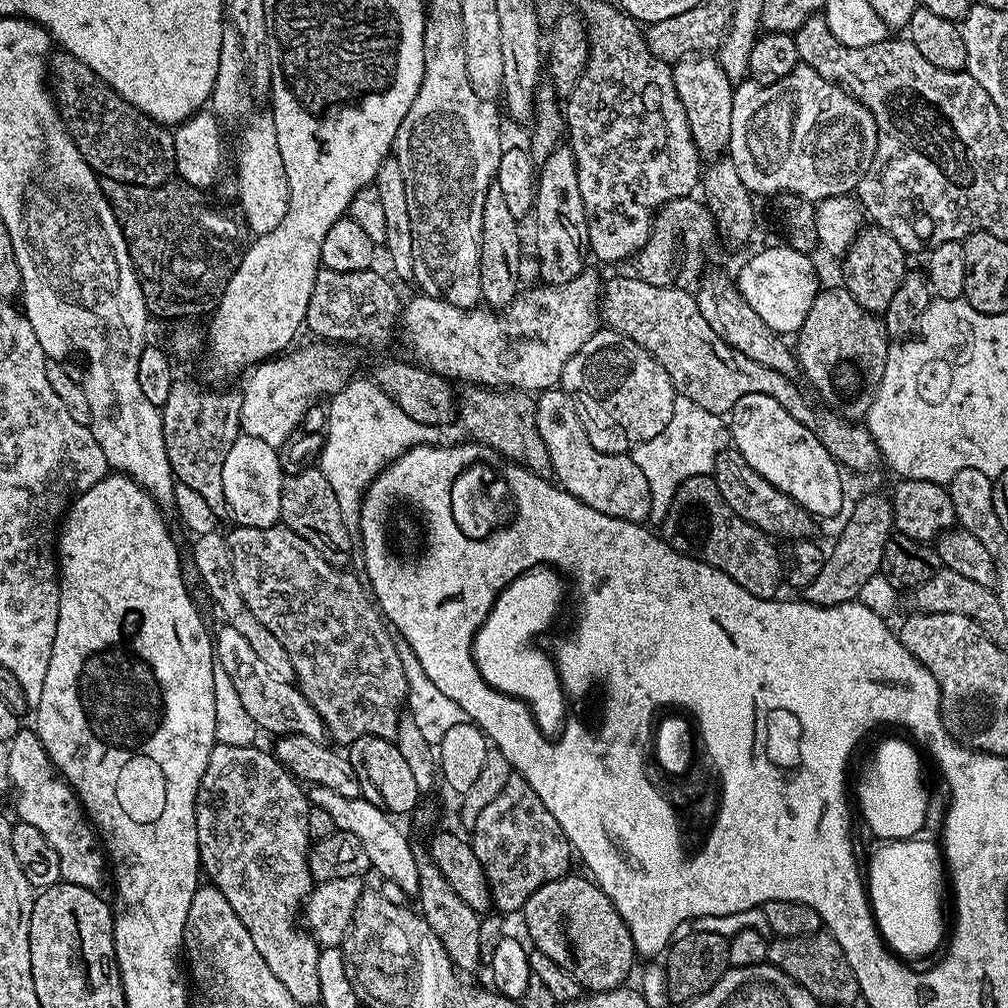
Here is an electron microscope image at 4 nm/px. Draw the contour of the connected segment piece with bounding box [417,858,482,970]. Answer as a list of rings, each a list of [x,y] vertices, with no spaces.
[[[431,858],[417,859],[418,874],[420,875],[420,891],[418,893],[418,911],[424,921],[434,930],[434,934],[442,942],[446,954],[452,959],[457,969],[481,967],[479,958],[479,934],[482,921],[481,913],[475,912],[454,890],[450,890],[450,882],[442,878],[438,866],[434,866]]]

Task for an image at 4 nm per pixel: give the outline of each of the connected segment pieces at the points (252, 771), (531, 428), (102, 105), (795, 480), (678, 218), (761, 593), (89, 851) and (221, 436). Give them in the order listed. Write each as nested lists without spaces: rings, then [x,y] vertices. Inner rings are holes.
[[[217,744],[210,754],[210,762],[202,774],[196,795],[196,829],[203,875],[212,879],[209,880],[211,887],[226,894],[226,902],[234,906],[234,914],[242,918],[242,926],[250,930],[250,938],[254,938],[254,946],[258,946],[262,962],[270,966],[274,978],[286,986],[290,998],[294,998],[298,1006],[316,1006],[320,1003],[318,958],[321,947],[297,924],[298,913],[314,887],[308,869],[309,807],[305,789],[297,783],[291,772],[276,761],[271,751],[263,752],[260,746],[243,748]]]
[[[469,385],[457,399],[458,422],[473,441],[496,450],[504,459],[520,464],[536,475],[544,476],[551,471],[551,464],[549,451],[537,430],[536,414],[535,397],[516,389]]]
[[[57,51],[50,60],[50,84],[54,89],[54,99],[61,116],[64,117],[69,134],[74,138],[82,158],[86,158],[86,162],[94,169],[97,176],[146,188],[156,188],[159,184],[173,179],[176,171],[176,155],[172,132],[165,125],[142,114],[142,110],[138,110],[130,102],[123,100],[114,89],[108,87],[106,81],[94,74],[94,70],[90,70],[90,66],[75,60],[69,52]]]
[[[746,394],[746,398],[738,398],[730,413],[730,440],[736,451],[742,454],[744,461],[754,470],[758,470],[758,474],[762,474],[762,478],[766,478],[770,486],[782,490],[782,494],[789,496],[812,516],[823,518],[836,516],[840,511],[845,511],[844,480],[840,477],[841,465],[829,454],[826,446],[822,446],[815,432],[798,422],[798,418],[794,418],[783,406],[774,402],[774,398],[766,394]]]
[[[692,198],[671,200],[659,209],[652,235],[648,237],[646,246],[642,246],[642,250],[636,253],[635,275],[651,286],[688,290],[705,275],[704,263],[708,260],[708,251],[711,250],[712,243],[718,240],[718,233],[712,213],[703,203],[695,204],[694,201]],[[648,270],[652,270],[650,276]]]
[[[711,475],[695,476],[678,486],[670,513],[671,524],[670,543],[679,552],[722,570],[734,578],[742,590],[754,592],[758,598],[770,600],[779,593],[776,592],[780,588],[779,582],[771,580],[772,568],[780,564],[780,552],[772,545],[775,543],[768,533],[738,518],[738,514],[726,506],[726,498],[722,498],[722,490],[718,490]]]
[[[22,730],[7,741],[9,750],[9,782],[16,794],[16,812],[19,823],[29,824],[46,834],[46,842],[58,850],[58,866],[63,883],[99,889],[104,876],[106,856],[98,843],[98,833],[90,823],[76,791],[61,776],[54,762],[46,754],[35,731]]]
[[[173,383],[170,398],[161,411],[165,430],[165,448],[175,479],[206,498],[207,505],[217,514],[225,511],[222,468],[226,454],[240,436],[240,392],[212,390],[207,392],[196,384]]]

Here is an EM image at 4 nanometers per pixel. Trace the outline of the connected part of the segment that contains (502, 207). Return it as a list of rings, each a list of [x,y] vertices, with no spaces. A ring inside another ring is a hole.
[[[495,183],[488,188],[486,202],[482,202],[482,238],[480,239],[480,299],[493,310],[503,310],[508,303],[521,291],[520,284],[520,228],[521,221],[514,218],[514,213],[508,208],[508,203],[502,195],[502,190]]]

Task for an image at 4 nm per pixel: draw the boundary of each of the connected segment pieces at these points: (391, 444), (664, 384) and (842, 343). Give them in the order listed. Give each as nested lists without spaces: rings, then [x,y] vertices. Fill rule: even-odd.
[[[371,379],[349,380],[341,392],[331,397],[329,404],[332,405],[328,408],[328,430],[318,457],[318,467],[326,482],[330,482],[338,506],[342,506],[344,520],[352,526],[359,521],[360,506],[372,479],[412,448],[436,444],[442,432],[440,428],[414,422],[410,414],[398,410],[398,406],[394,406],[394,402],[390,402]]]
[[[597,330],[590,342],[586,342],[586,346],[582,346],[570,362],[566,362],[559,387],[572,397],[581,417],[587,421],[592,445],[600,452],[617,454],[631,453],[636,445],[654,438],[654,434],[662,434],[662,430],[666,430],[666,422],[670,422],[670,414],[674,414],[674,402],[678,395],[670,382],[670,374],[666,374],[664,367],[646,349],[622,333],[611,330]]]
[[[843,286],[828,289],[825,287],[818,292],[794,340],[794,351],[800,362],[803,379],[806,378],[812,383],[813,390],[828,403],[825,405],[831,411],[853,422],[863,421],[867,417],[872,399],[875,398],[878,386],[882,382],[882,374],[886,370],[889,347],[890,337],[884,328],[883,319],[858,306],[856,299]]]

